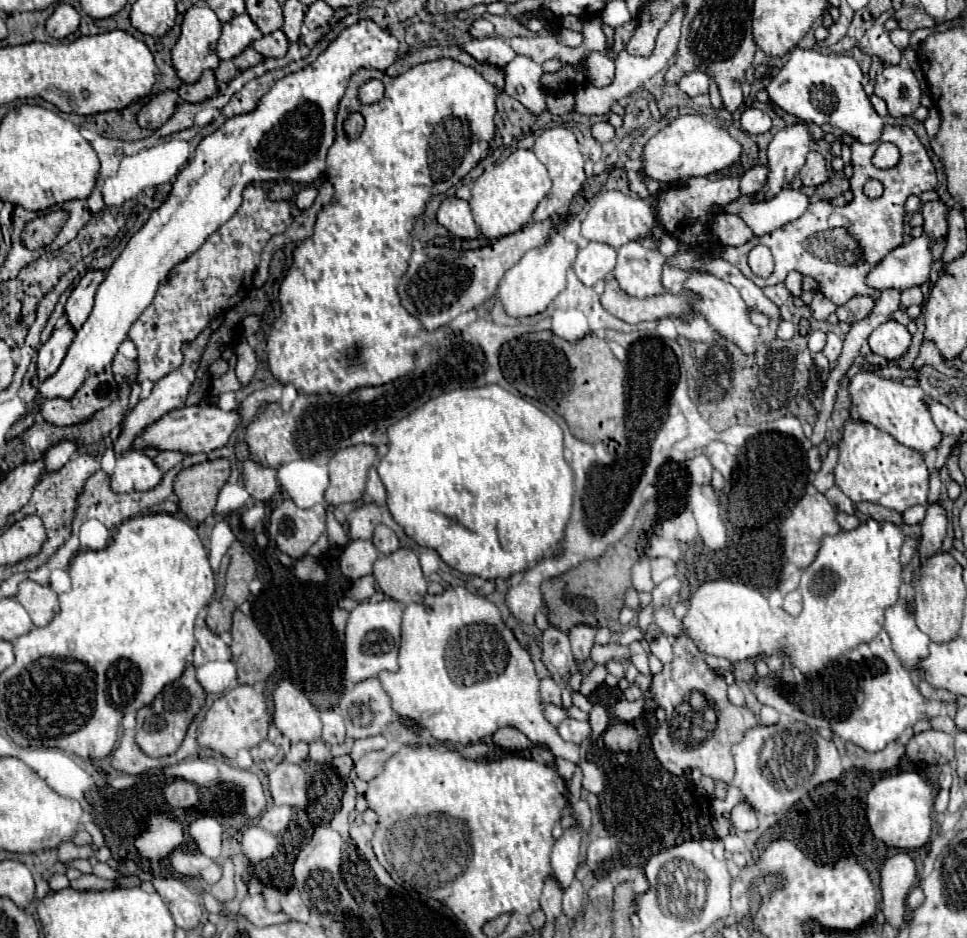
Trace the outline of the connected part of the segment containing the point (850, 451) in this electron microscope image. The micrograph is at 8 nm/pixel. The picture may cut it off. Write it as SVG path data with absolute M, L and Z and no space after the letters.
M845 421L837 449L839 457L833 469L835 487L839 487L855 505L871 501L903 513L913 505L927 503L929 469L923 455L915 449L899 445L899 441L895 441L889 433L883 433L865 421Z

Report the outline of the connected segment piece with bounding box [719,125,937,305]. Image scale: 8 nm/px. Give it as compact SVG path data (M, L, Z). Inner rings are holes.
M885 125L881 139L869 145L855 141L851 145L851 163L855 167L855 173L849 179L853 191L853 201L849 205L833 207L829 201L811 203L809 211L805 211L799 219L787 223L781 229L775 229L773 233L767 233L763 237L753 237L751 241L739 247L719 245L721 259L735 265L759 289L767 285L783 283L789 271L799 271L801 275L815 277L821 285L821 293L835 305L843 305L855 295L871 295L873 299L879 299L879 291L865 285L865 275L891 249L901 245L903 217L905 217L903 205L911 195L933 191L937 185L937 173L927 155L927 149L921 145L917 135L907 125ZM883 141L891 141L901 149L901 159L891 169L879 169L869 159L869 151L875 151L877 145ZM865 177L873 177L883 183L885 193L879 199L867 199L863 195ZM755 245L767 245L775 257L775 271L769 279L761 279L753 275L747 265L747 255Z

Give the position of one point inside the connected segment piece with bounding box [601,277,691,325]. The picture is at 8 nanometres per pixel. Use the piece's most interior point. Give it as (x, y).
(630, 309)

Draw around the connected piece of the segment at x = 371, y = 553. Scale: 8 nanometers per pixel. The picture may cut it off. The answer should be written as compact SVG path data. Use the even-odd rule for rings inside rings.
M349 541L339 561L341 573L349 579L359 579L363 575L369 575L377 557L379 551L371 541Z

